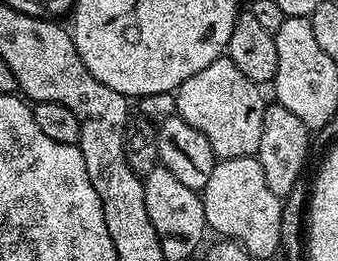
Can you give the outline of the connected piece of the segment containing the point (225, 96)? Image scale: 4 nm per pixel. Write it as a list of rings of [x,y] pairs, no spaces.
[[[223,56],[208,64],[208,68],[196,72],[196,76],[188,76],[188,80],[178,86],[177,114],[188,120],[188,124],[192,124],[196,132],[204,132],[204,136],[208,136],[208,142],[212,144],[219,159],[254,156],[258,152],[260,132],[264,128],[264,112],[268,105],[267,99],[262,99],[258,90],[261,90],[259,83],[248,80],[248,76],[244,76],[244,72],[240,72],[240,68],[236,68],[236,64],[232,64],[229,57]]]

